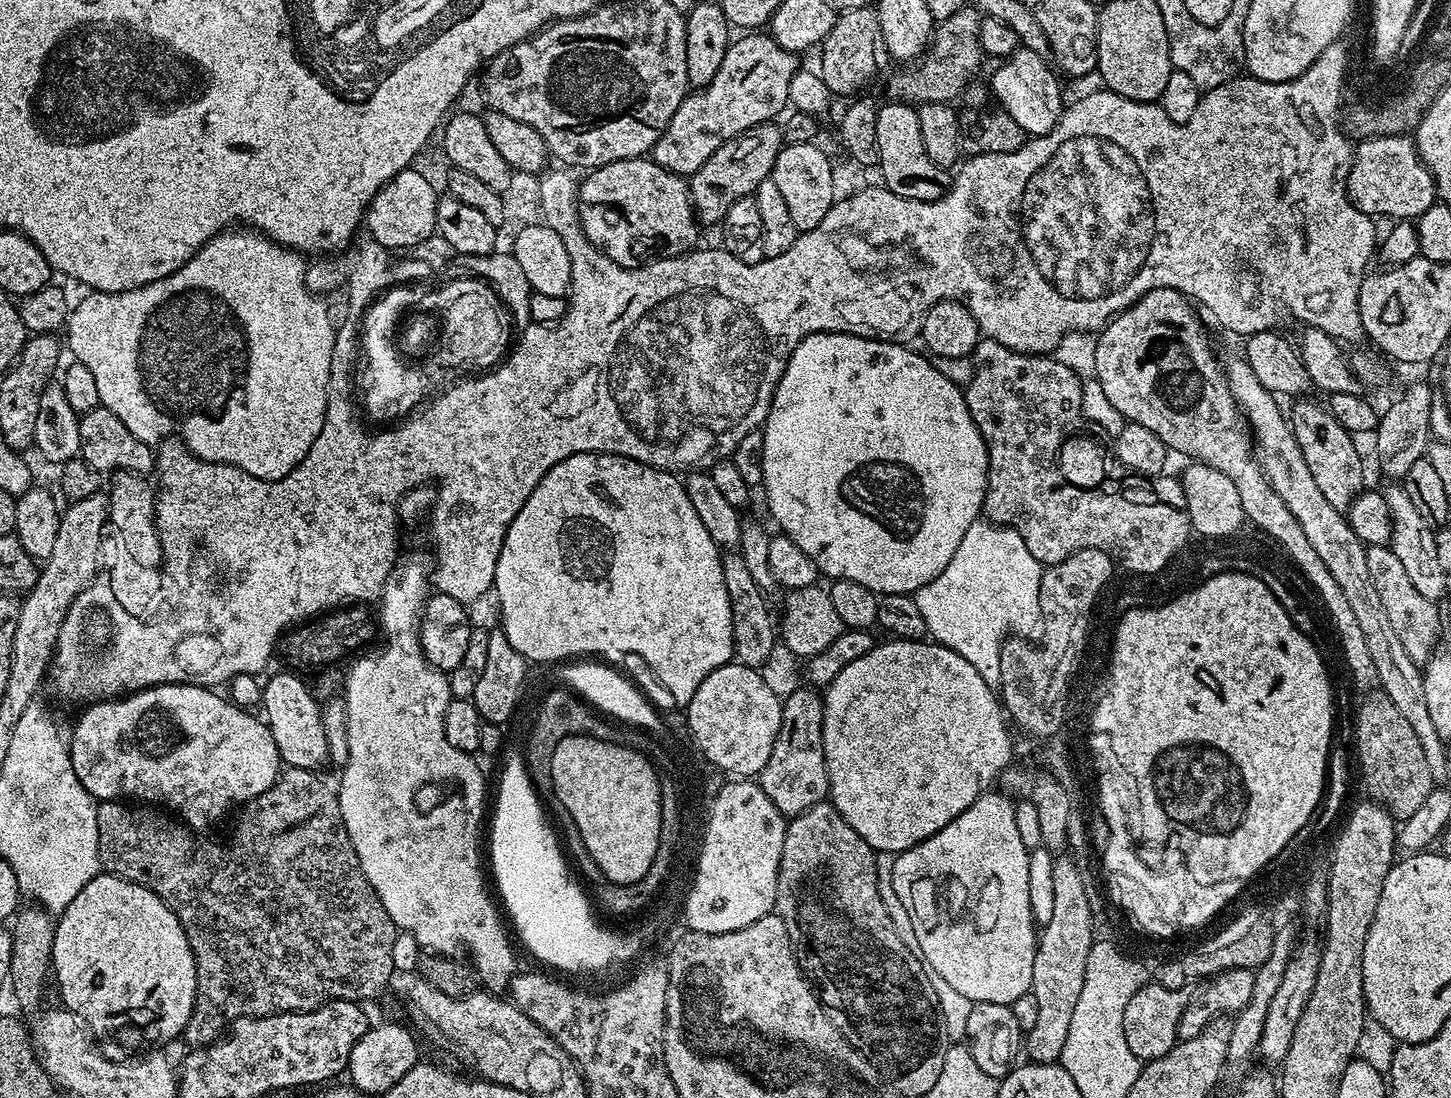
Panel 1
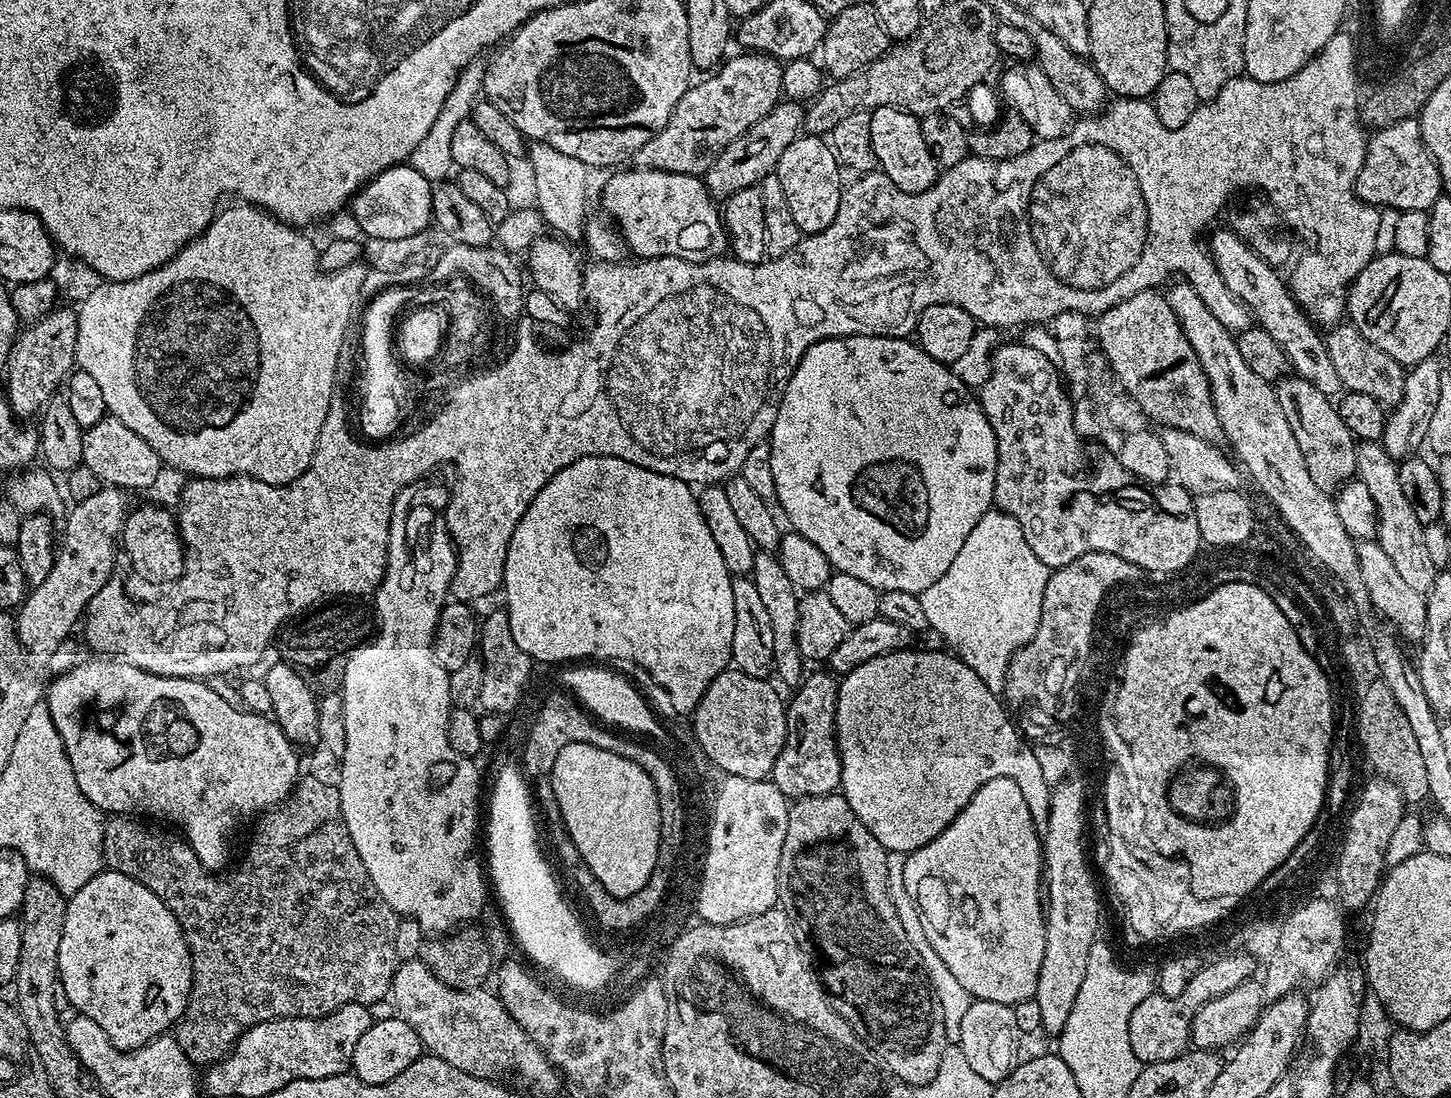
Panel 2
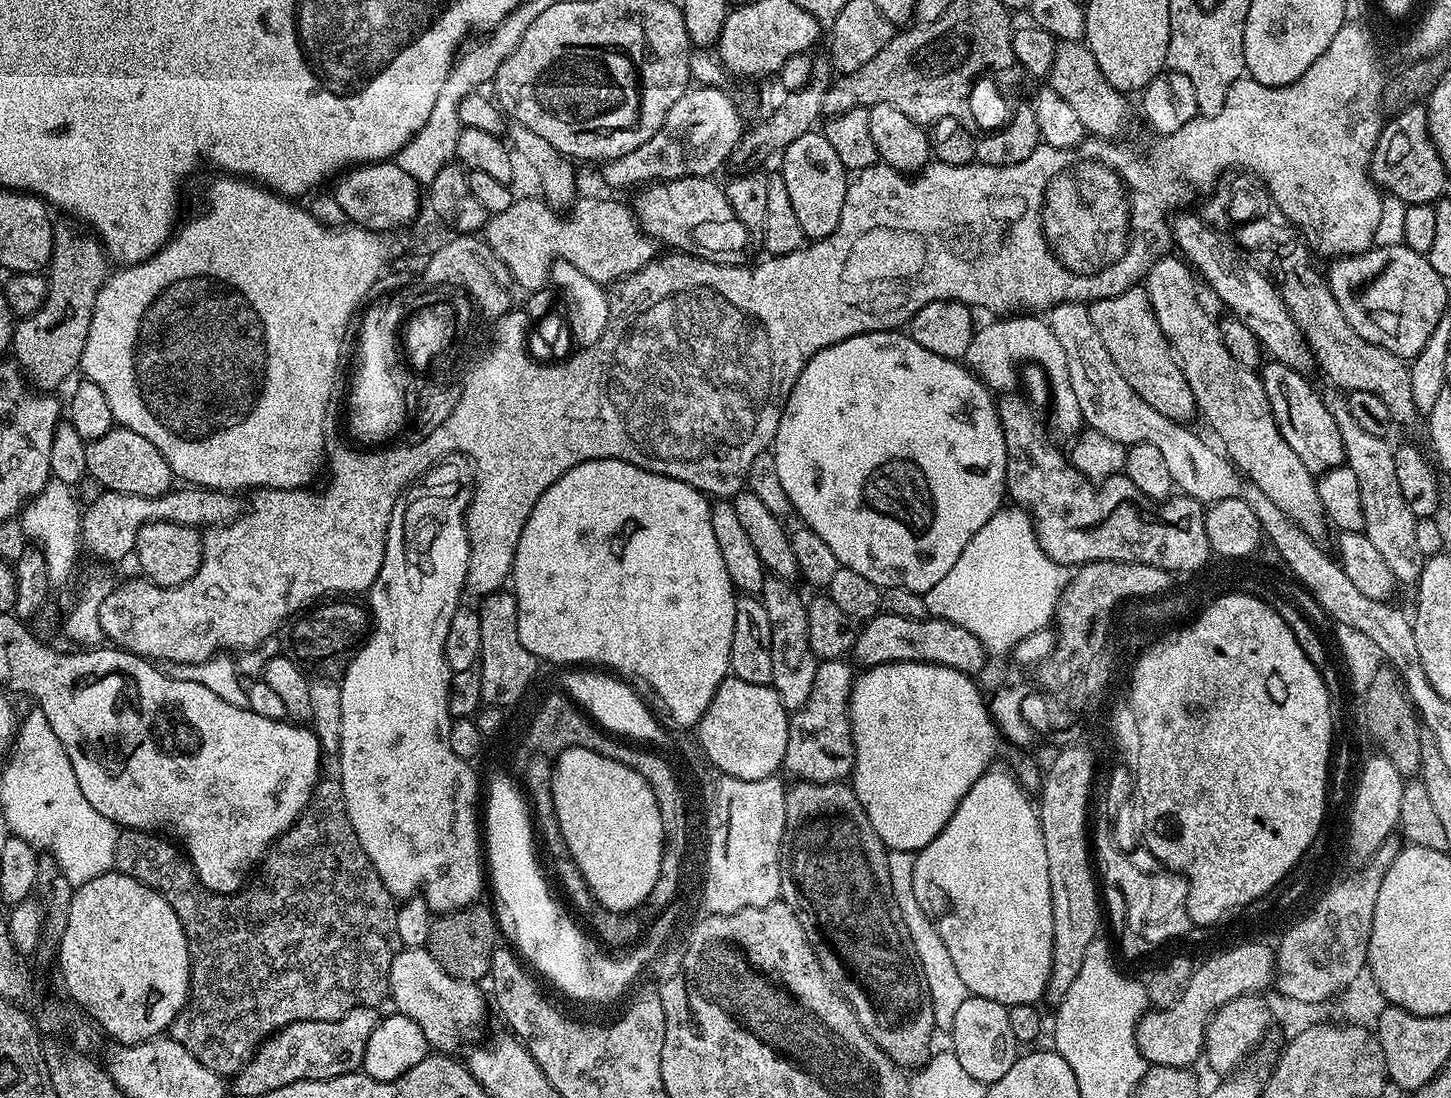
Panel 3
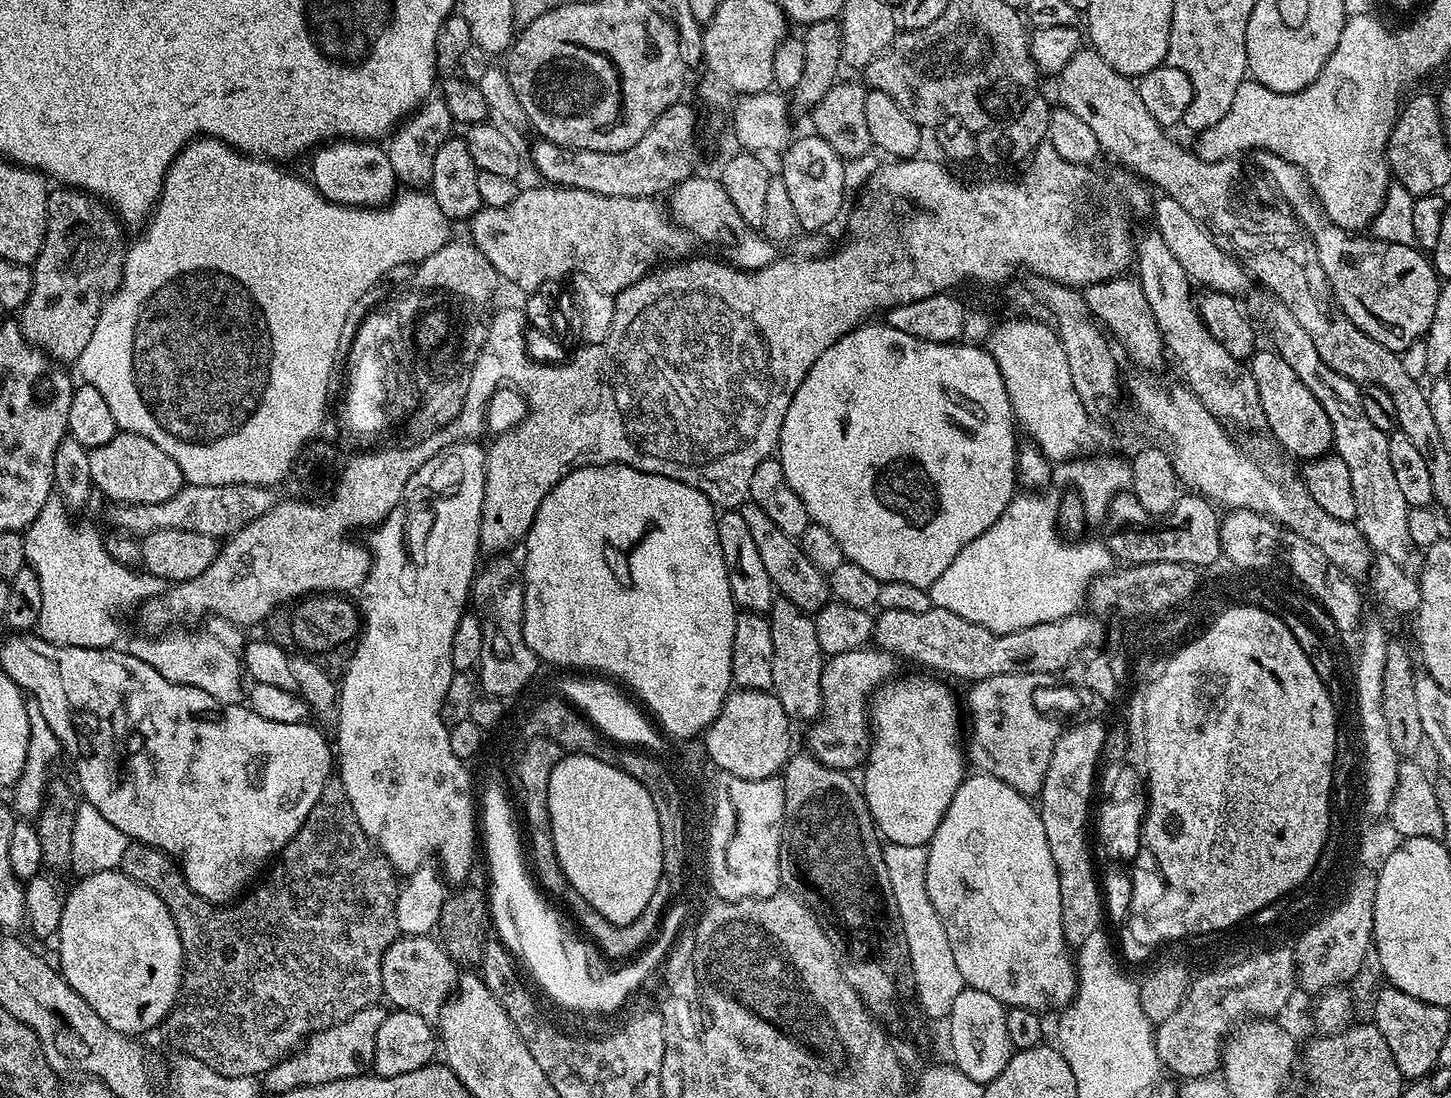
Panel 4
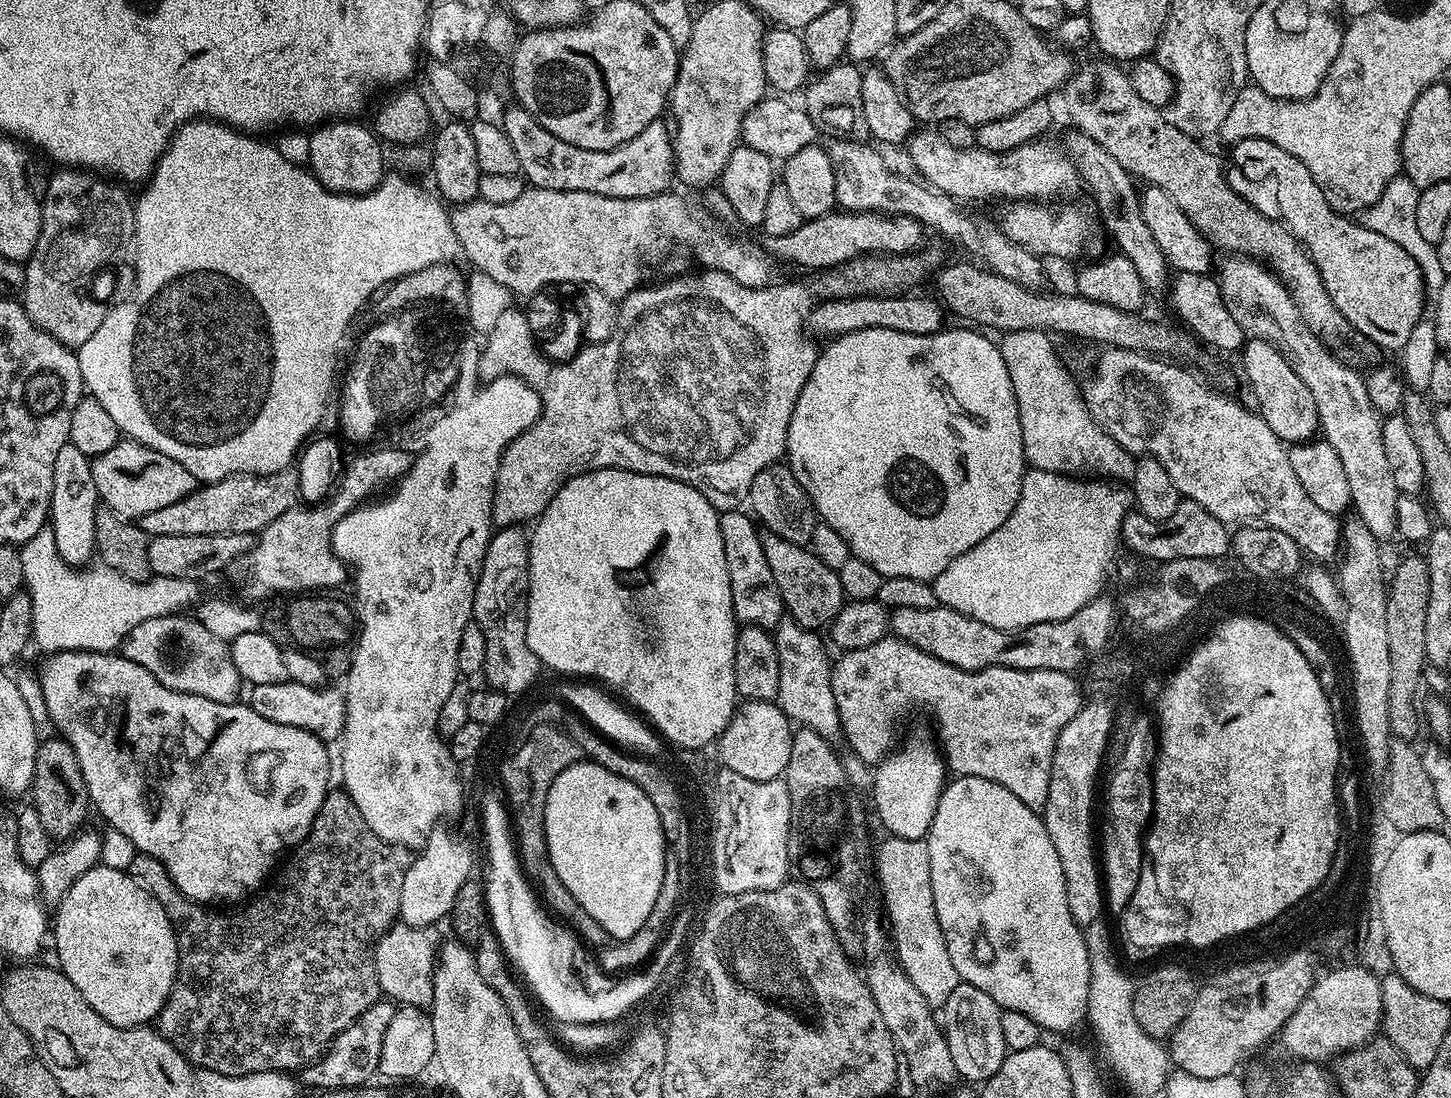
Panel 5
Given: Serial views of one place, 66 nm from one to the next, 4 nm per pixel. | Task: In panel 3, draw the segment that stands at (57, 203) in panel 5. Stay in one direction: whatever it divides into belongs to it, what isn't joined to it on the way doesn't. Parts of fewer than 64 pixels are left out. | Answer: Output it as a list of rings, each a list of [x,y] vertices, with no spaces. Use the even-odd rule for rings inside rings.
[[[64,218],[52,229],[52,261],[48,263],[48,297],[34,314],[17,319],[12,330],[11,355],[25,377],[39,391],[48,394],[72,371],[80,368],[86,334],[98,290],[110,275],[110,257],[104,245],[83,223]]]

